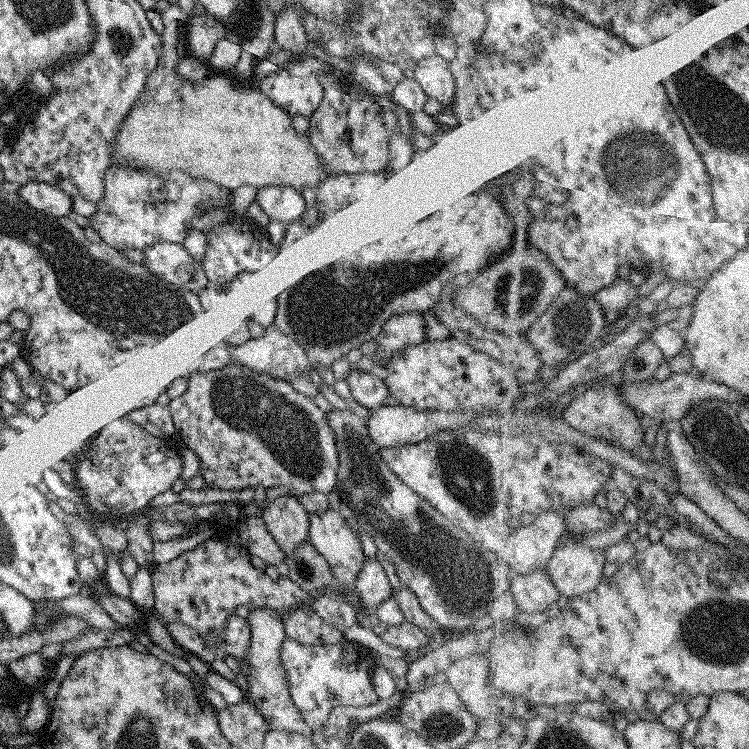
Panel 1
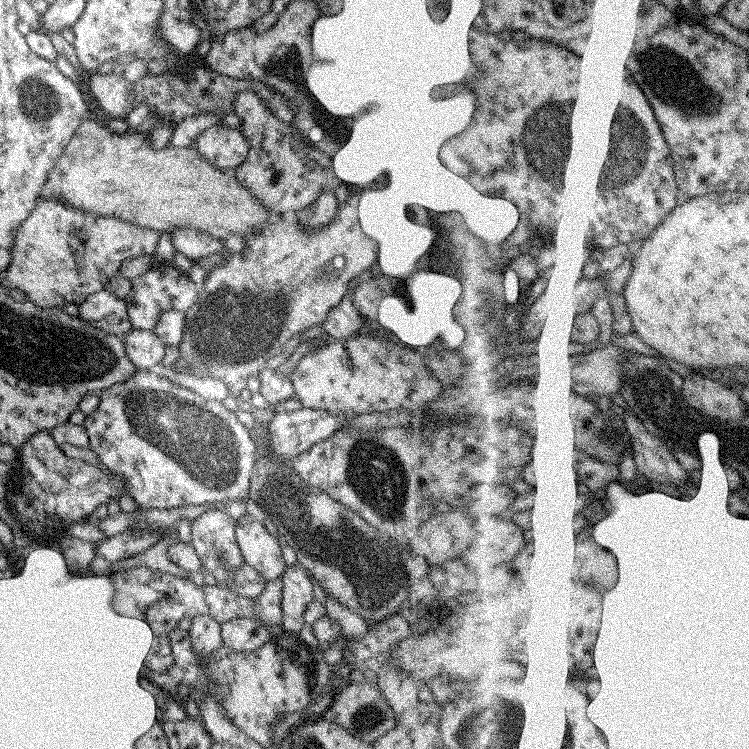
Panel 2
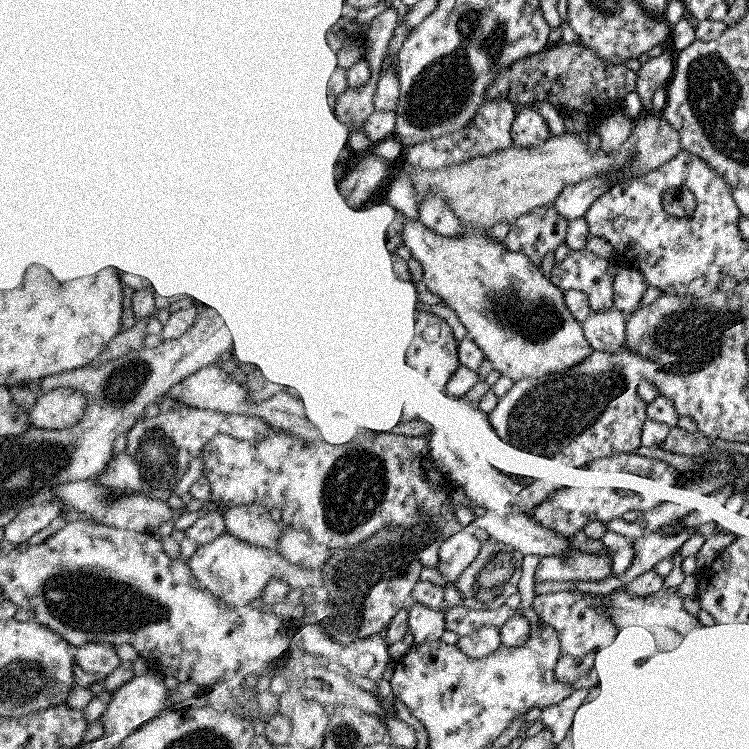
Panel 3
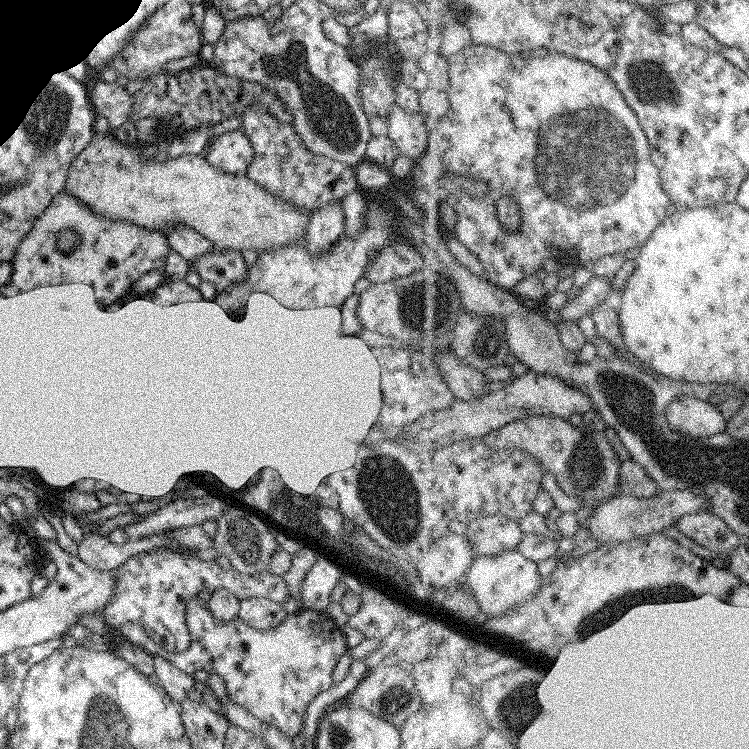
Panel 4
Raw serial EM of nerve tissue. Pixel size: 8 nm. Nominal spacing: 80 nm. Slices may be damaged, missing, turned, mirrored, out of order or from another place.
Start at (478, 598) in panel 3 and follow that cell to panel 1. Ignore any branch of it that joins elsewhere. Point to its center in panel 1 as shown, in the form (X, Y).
(286, 519)

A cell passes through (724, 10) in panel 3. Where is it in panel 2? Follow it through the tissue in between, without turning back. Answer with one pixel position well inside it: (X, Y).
(69, 0)

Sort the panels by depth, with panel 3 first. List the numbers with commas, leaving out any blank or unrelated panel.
3, 4, 2, 1

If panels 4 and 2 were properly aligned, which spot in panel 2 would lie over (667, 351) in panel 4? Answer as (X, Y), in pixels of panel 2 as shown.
(680, 337)

